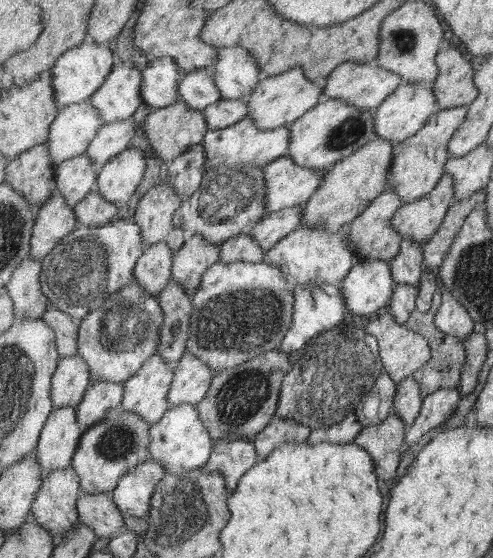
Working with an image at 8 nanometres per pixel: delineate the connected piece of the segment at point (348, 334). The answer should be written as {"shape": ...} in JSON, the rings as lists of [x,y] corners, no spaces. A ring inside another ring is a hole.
{"shape":[[[331,329],[305,348],[303,361],[285,376],[275,416],[303,422],[311,430],[329,430],[346,417],[357,413],[364,398],[371,393],[378,377],[385,371],[380,345],[367,329]]]}

